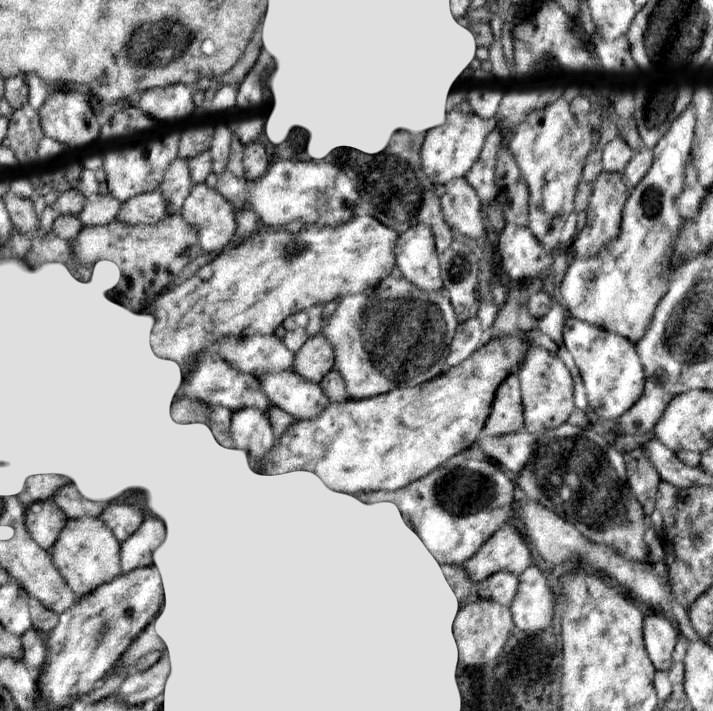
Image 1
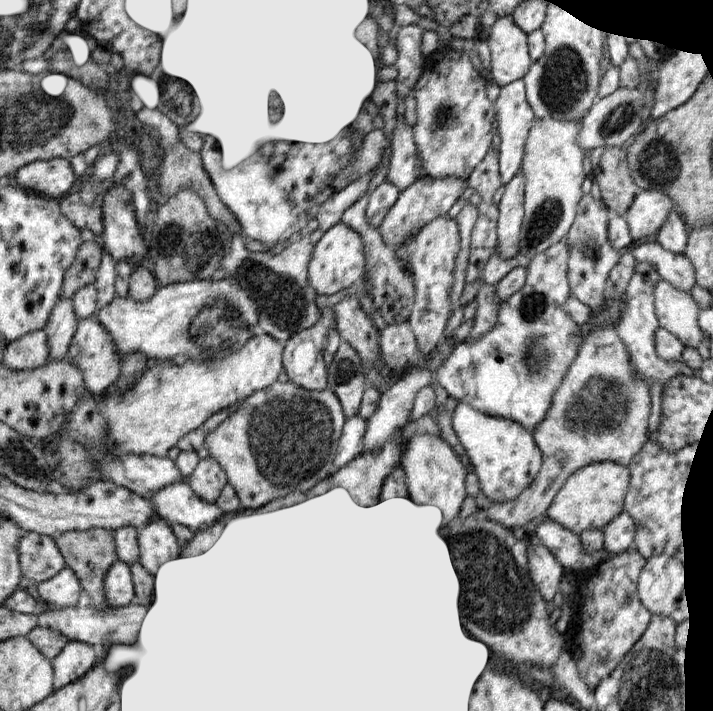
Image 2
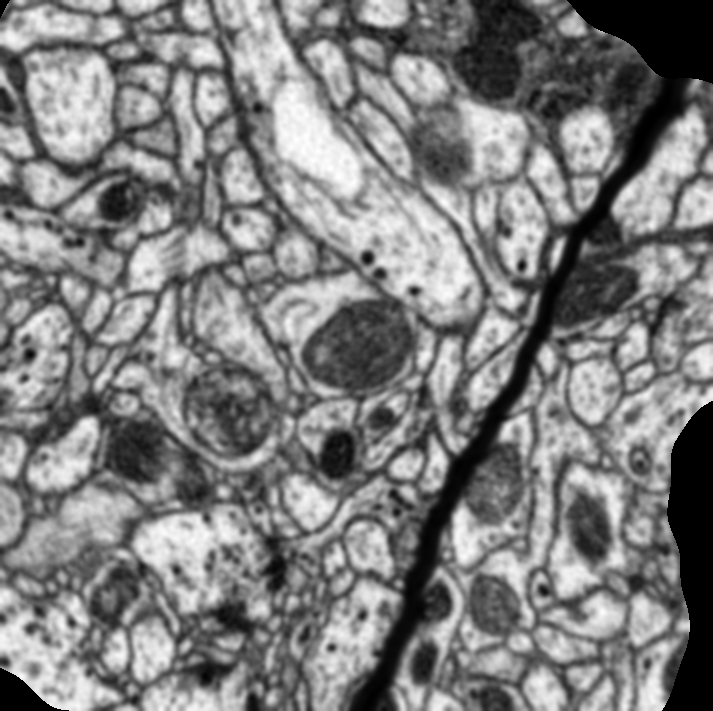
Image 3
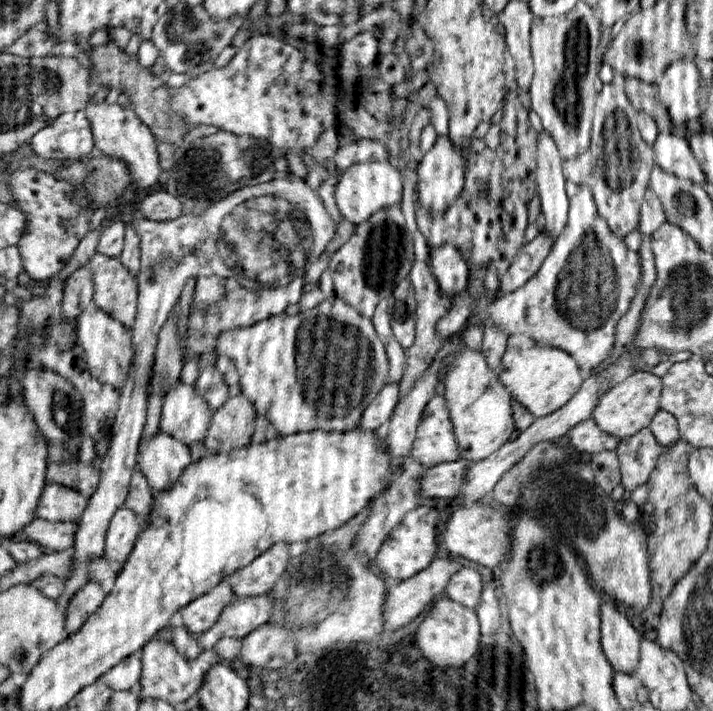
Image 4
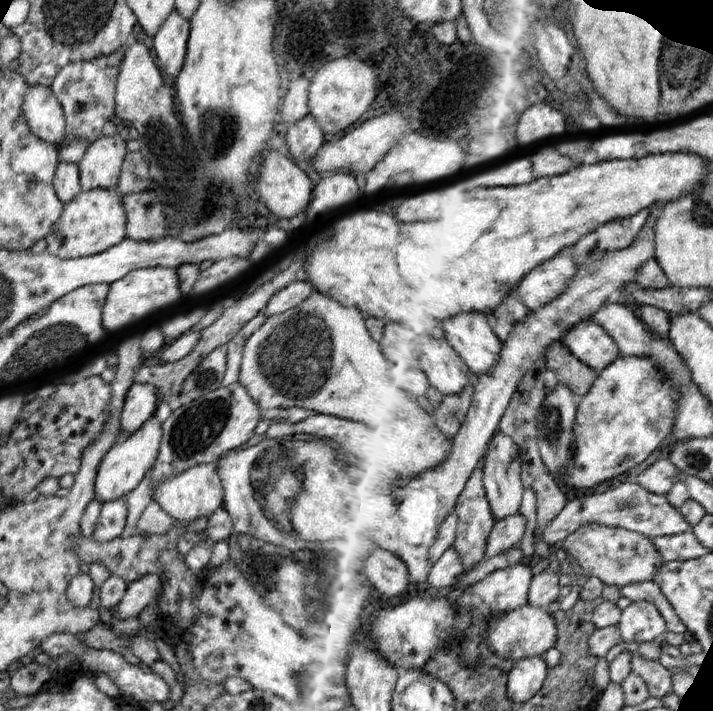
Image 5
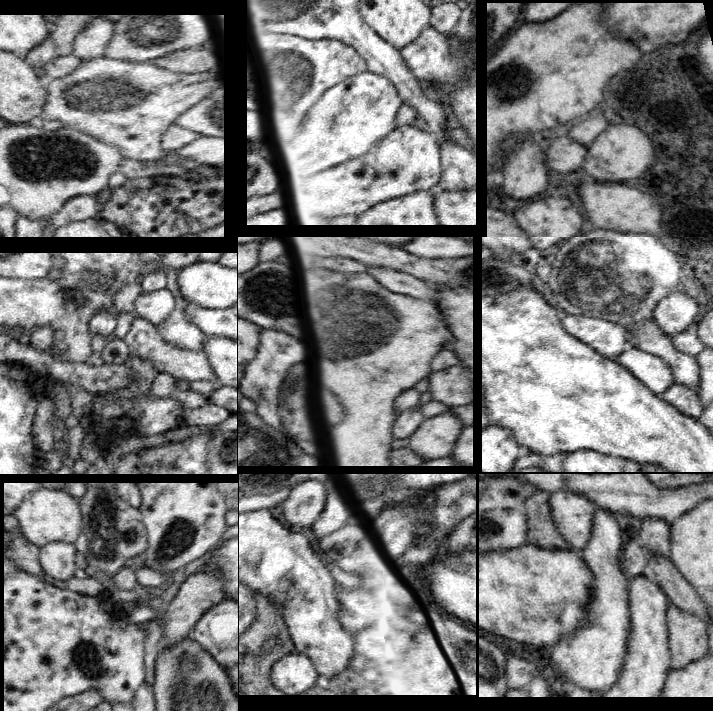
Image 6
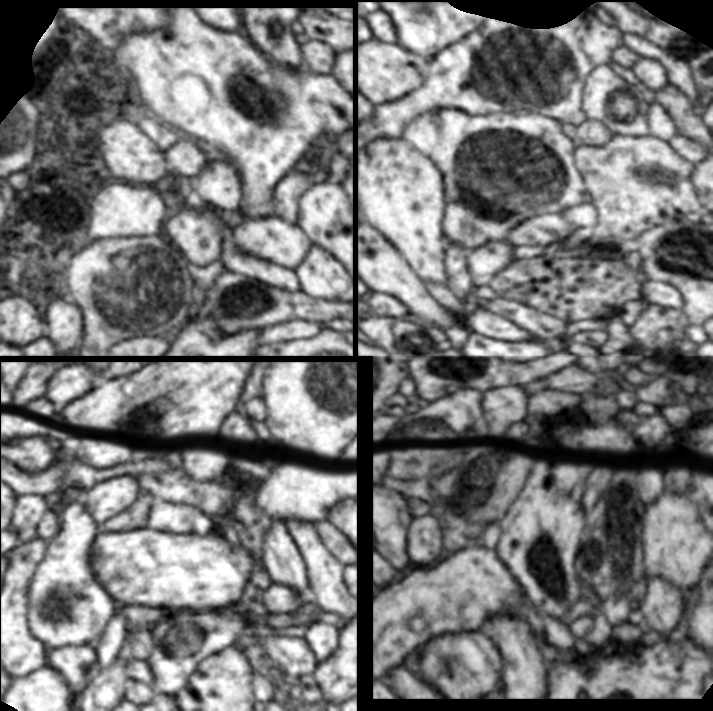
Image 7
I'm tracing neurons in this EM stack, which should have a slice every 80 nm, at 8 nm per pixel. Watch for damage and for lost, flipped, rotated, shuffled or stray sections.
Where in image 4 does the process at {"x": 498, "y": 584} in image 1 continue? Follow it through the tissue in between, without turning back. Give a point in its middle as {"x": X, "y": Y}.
{"x": 465, "y": 587}

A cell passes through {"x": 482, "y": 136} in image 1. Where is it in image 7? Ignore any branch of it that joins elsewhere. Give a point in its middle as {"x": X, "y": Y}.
{"x": 504, "y": 405}

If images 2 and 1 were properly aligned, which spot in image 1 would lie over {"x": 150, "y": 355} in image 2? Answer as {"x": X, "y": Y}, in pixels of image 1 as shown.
{"x": 262, "y": 226}

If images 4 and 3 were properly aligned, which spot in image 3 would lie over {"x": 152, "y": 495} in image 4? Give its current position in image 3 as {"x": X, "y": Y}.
{"x": 231, "y": 146}

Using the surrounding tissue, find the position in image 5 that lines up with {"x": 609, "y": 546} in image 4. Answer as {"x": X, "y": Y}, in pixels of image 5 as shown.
{"x": 156, "y": 108}

